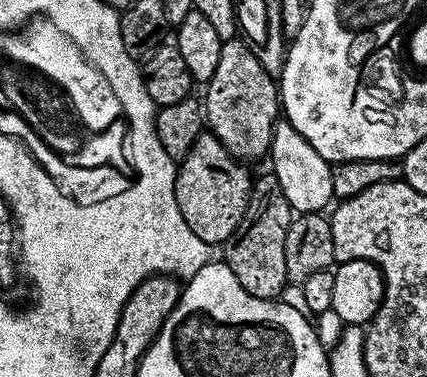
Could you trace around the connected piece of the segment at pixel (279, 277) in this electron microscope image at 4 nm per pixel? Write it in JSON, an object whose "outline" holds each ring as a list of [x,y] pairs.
{"outline":[[[271,172],[254,181],[249,192],[249,203],[243,220],[235,232],[224,243],[223,261],[235,272],[235,280],[246,292],[256,298],[277,300],[282,297],[281,289],[287,286],[287,255],[284,246],[287,244],[287,228],[293,222],[295,211],[290,206],[279,180]]]}

